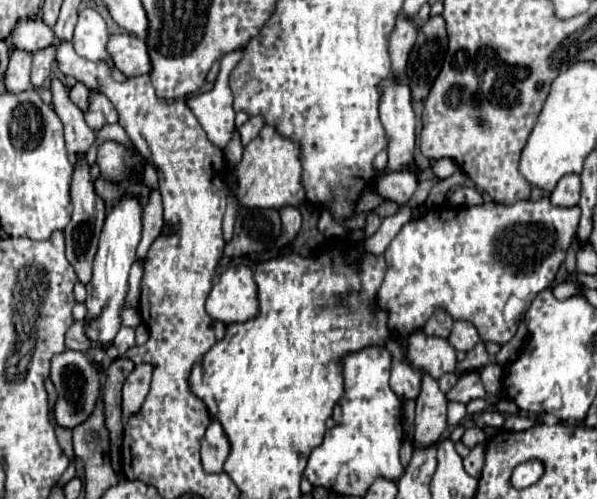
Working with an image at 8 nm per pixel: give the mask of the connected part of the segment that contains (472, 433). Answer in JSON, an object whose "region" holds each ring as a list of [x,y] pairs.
{"region":[[[467,428],[465,434],[463,434],[463,444],[467,444],[469,448],[473,448],[473,446],[477,446],[479,442],[485,442],[485,440],[487,440],[487,436],[485,436],[483,430],[481,430],[481,434],[479,434],[479,430]]]}

